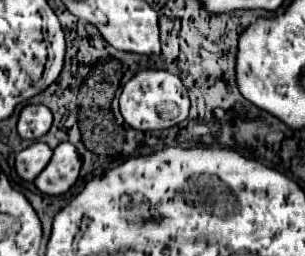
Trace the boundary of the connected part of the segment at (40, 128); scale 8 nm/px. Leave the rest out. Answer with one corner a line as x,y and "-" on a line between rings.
29,103
21,109
19,113
19,121
17,121
17,131
21,135
21,139
39,139
41,135
45,135
49,131
53,123
53,115
49,111
49,107
45,105
35,105
35,103

